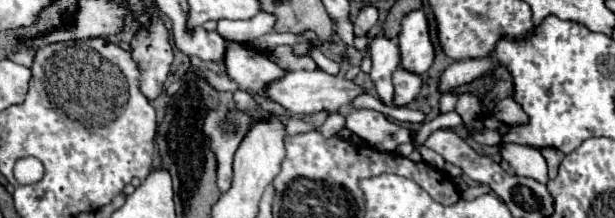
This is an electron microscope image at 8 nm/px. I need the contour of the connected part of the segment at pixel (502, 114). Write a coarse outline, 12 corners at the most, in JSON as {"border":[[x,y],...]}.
{"border":[[506,97],[496,103],[494,117],[506,125],[526,123],[522,107]]}

